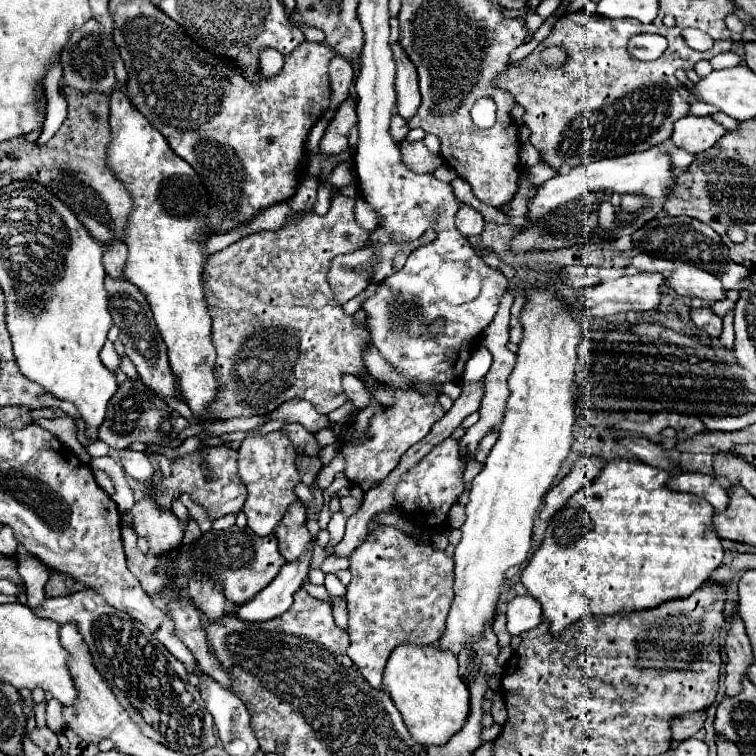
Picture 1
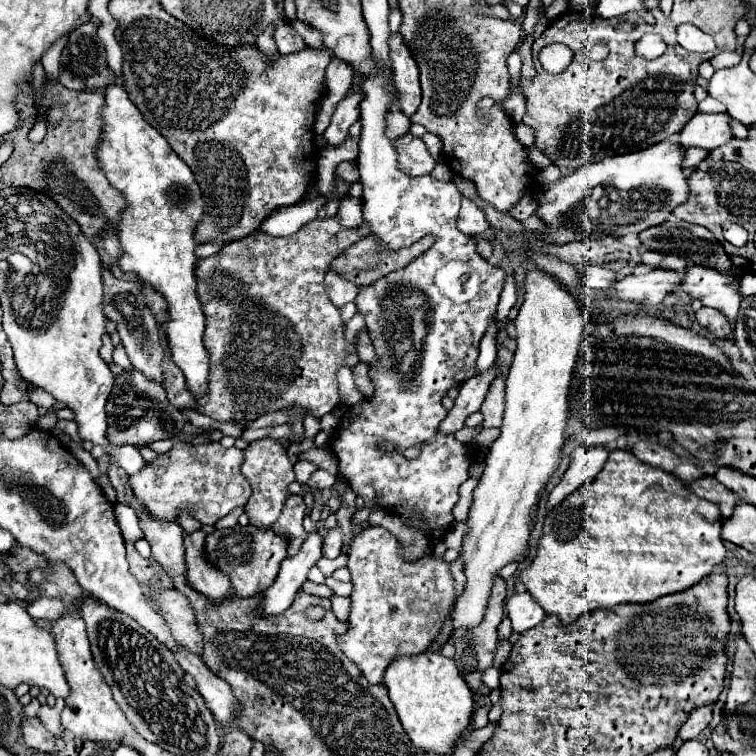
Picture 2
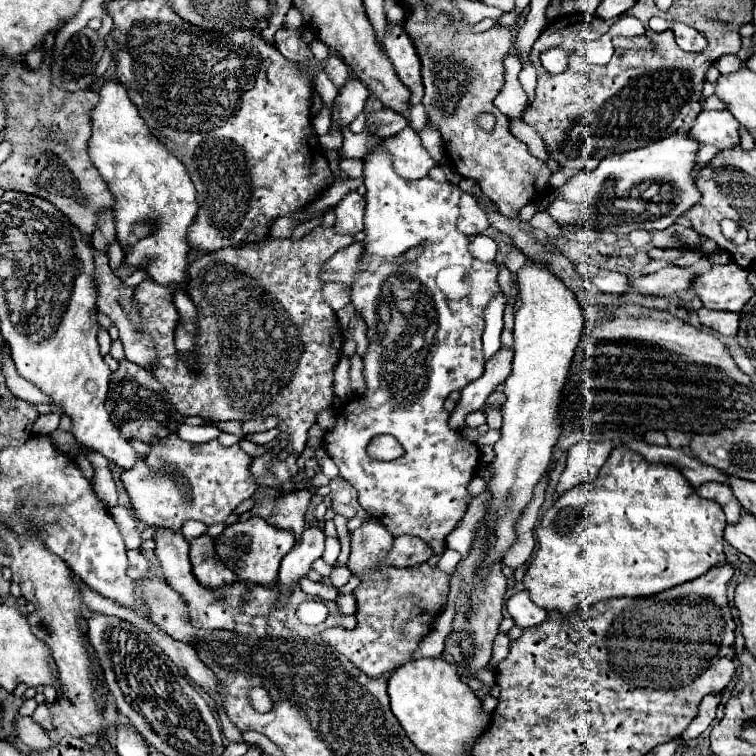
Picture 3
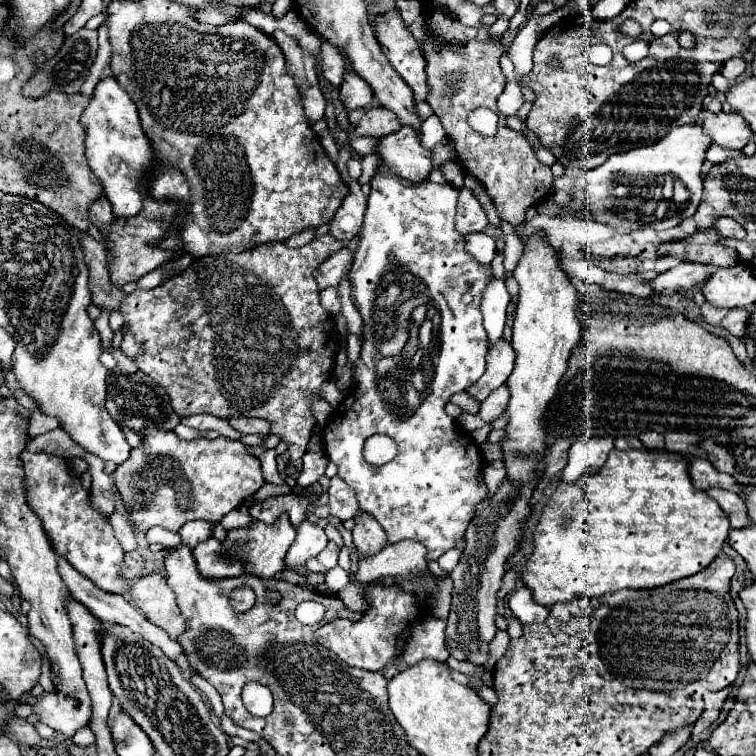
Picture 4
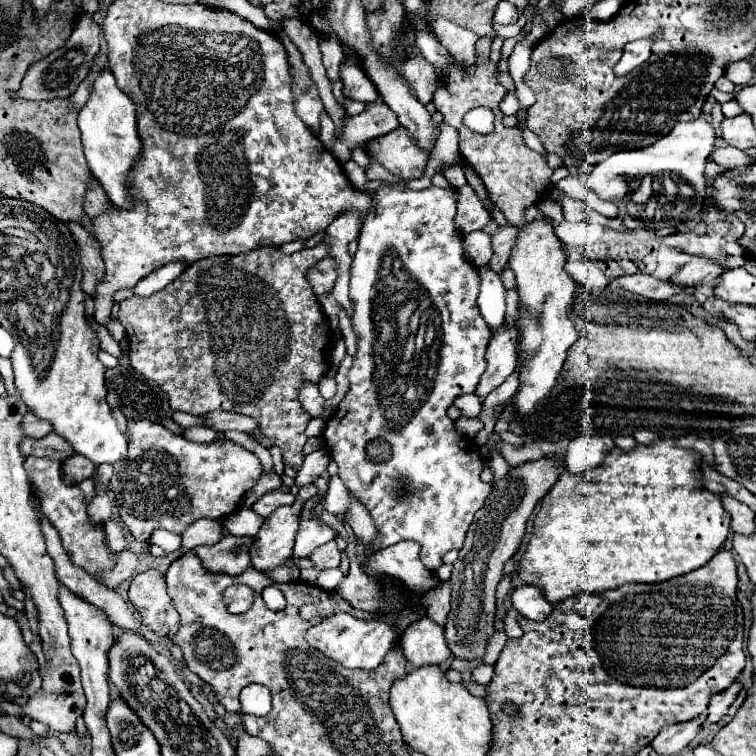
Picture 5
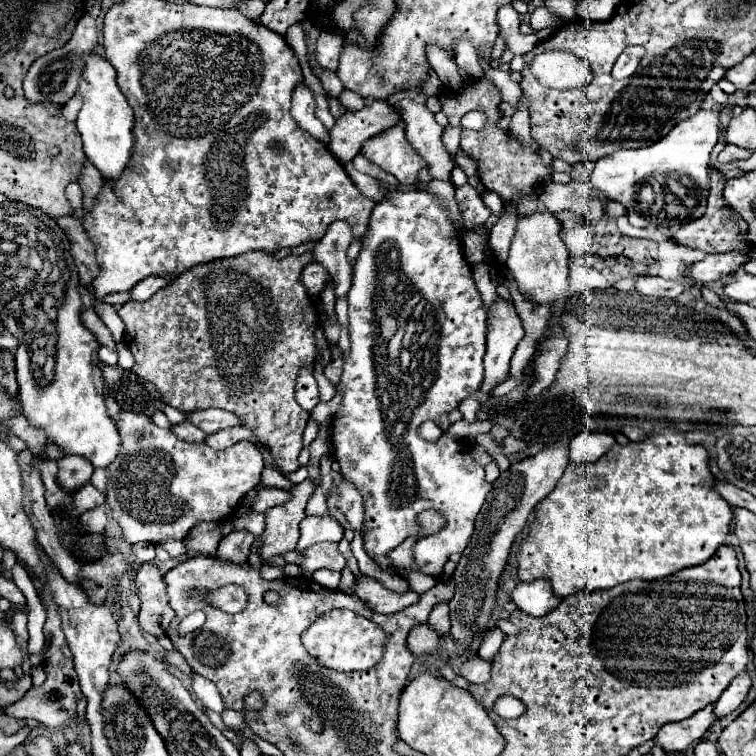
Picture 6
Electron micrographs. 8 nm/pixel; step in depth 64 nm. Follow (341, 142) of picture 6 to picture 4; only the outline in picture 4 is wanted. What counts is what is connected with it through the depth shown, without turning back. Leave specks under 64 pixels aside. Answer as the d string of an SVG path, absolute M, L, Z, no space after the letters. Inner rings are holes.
M374 106L374 108L366 110L356 126L350 124L349 130L356 137L384 138L384 136L400 130L400 126L402 126L402 122L398 120L398 116L392 110L388 110L384 106Z

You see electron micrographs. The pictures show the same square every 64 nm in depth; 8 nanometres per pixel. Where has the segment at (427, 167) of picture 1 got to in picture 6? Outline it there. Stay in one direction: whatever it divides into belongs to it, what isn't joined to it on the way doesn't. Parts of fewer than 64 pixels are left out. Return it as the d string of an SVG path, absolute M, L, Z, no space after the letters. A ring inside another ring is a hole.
M402 120L396 126L380 132L380 136L372 136L370 140L366 140L360 152L370 162L396 176L400 184L408 184L408 186L412 186L416 182L418 172L426 168L426 162L408 144L404 136Z

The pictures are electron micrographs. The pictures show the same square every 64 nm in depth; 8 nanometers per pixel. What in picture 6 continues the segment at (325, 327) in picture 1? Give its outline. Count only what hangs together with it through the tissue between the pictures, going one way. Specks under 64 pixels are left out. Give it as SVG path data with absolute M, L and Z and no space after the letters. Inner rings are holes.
M246 252L246 254L240 254L240 256L234 256L234 258L224 258L224 260L214 260L214 262L208 262L208 264L202 264L202 266L196 266L188 272L184 272L182 276L178 276L170 286L166 288L160 288L150 300L146 302L126 302L122 308L120 308L120 318L124 320L126 324L126 336L124 336L124 342L126 346L130 348L130 352L134 354L134 366L132 366L132 372L138 374L140 378L152 382L156 386L156 390L162 394L162 400L166 404L170 404L172 408L176 410L182 410L182 412L192 412L192 410L206 410L206 408L220 408L220 410L226 410L226 412L232 412L236 414L240 420L242 420L242 426L246 426L248 430L252 430L252 434L258 438L260 444L268 446L276 466L282 470L282 472L294 472L300 468L298 464L298 454L302 450L302 434L304 434L304 428L308 424L308 412L304 412L304 408L298 406L296 398L294 398L294 384L296 384L296 376L298 376L298 370L308 364L310 360L316 360L316 338L314 338L314 320L306 322L304 320L304 312L314 312L312 304L310 304L310 298L306 294L306 288L300 284L300 272L302 268L312 262L312 254L302 254L302 256L286 256L282 260L276 260L272 254L266 254L266 252Z

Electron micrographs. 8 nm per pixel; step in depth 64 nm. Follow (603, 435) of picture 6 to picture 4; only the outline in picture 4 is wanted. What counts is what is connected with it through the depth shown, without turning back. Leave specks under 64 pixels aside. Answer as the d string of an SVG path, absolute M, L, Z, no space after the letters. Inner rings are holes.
M578 438L568 450L568 464L562 472L562 480L578 482L582 476L598 472L612 448L612 438Z

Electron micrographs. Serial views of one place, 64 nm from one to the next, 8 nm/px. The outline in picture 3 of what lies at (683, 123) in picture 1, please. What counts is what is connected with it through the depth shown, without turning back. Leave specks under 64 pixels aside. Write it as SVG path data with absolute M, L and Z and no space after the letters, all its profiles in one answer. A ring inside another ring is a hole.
M704 110L690 130L690 136L700 144L716 148L732 148L740 144L740 122L728 110Z

